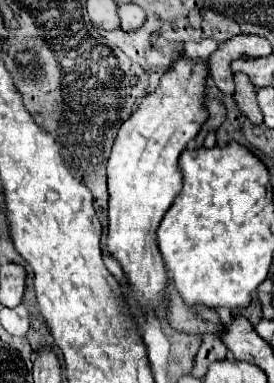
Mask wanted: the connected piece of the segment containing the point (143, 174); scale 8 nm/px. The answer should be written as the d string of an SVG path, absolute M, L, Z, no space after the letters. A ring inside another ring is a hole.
M177 55L171 67L161 75L159 85L141 99L139 109L121 125L117 133L115 145L111 149L107 177L109 177L109 235L107 245L113 257L121 263L127 273L127 285L123 285L123 293L129 305L139 305L139 313L143 313L145 305L163 303L167 273L163 265L163 257L157 247L157 227L171 207L173 199L179 195L183 187L183 173L179 167L179 155L187 147L187 143L199 133L201 125L207 121L209 113L205 111L205 79L209 77L209 65L203 59L187 59L185 55Z

